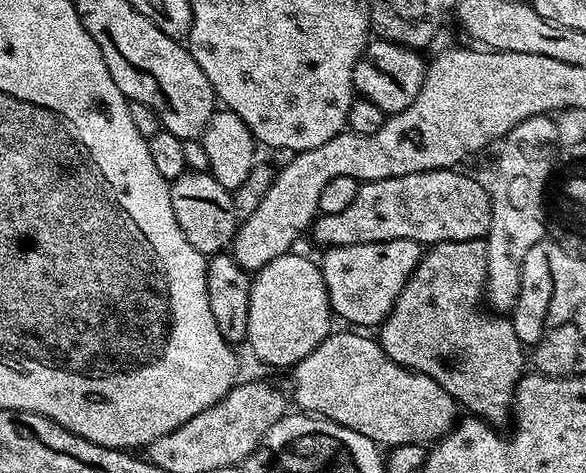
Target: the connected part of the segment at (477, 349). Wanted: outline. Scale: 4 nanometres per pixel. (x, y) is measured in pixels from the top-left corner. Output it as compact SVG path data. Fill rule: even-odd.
M483 238L435 243L423 251L392 311L380 323L378 341L390 360L430 376L469 415L483 418L493 428L504 428L514 414L516 385L526 373L526 350L513 344L503 317L480 310L487 281Z

